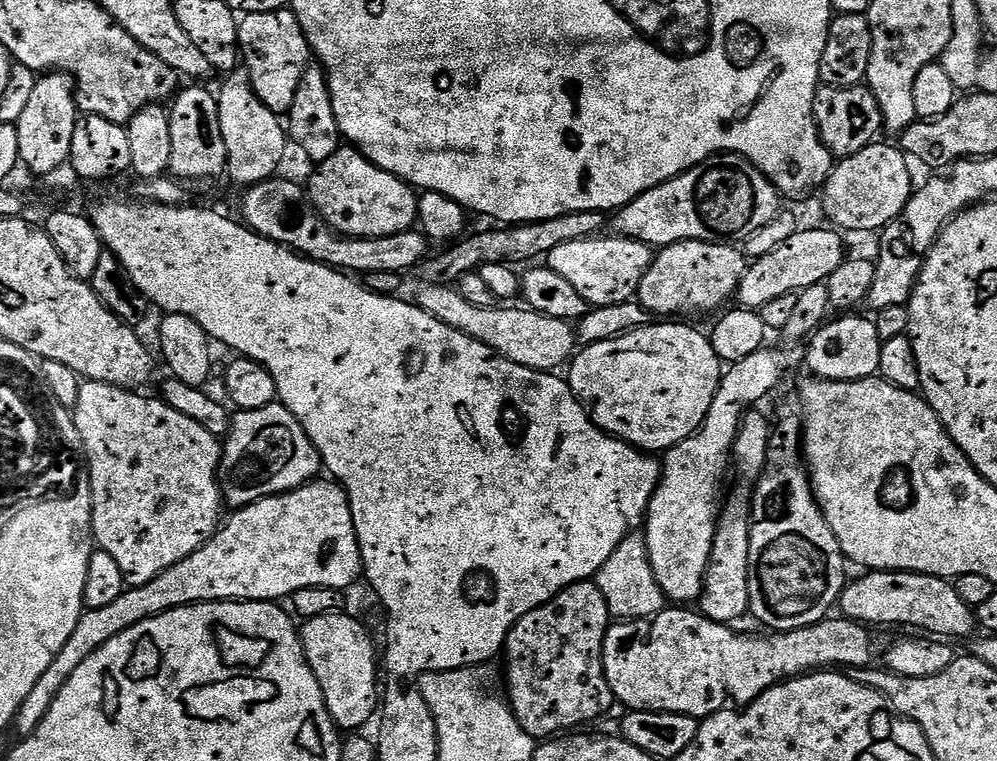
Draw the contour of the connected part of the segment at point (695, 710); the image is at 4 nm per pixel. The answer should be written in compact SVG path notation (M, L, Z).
M668 606L657 616L651 616L645 620L622 620L613 623L609 627L604 639L604 673L606 674L606 682L610 686L613 697L617 701L621 700L625 704L623 706L625 709L633 712L676 712L680 716L707 718L713 716L716 712L725 711L729 706L747 706L752 701L757 700L767 688L771 688L772 685L781 683L789 678L811 674L817 670L847 670L850 668L864 670L871 665L868 664L872 660L872 640L868 637L869 629L858 620L847 618L832 620L833 618L825 618L814 622L810 626L802 626L798 630L790 630L789 632L773 631L771 634L764 634L768 636L747 636L744 632L735 632L737 630L735 627L719 624L710 618L706 618L699 611L688 611L692 610L684 606Z

